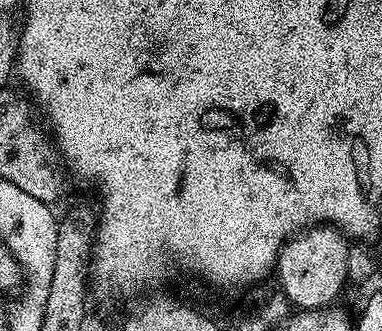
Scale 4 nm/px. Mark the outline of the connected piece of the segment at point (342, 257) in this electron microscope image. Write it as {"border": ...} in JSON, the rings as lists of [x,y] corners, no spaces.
{"border":[[[328,224],[310,226],[285,241],[275,265],[275,277],[281,283],[284,299],[297,310],[330,307],[336,301],[333,299],[347,288],[349,245],[345,233]]]}

